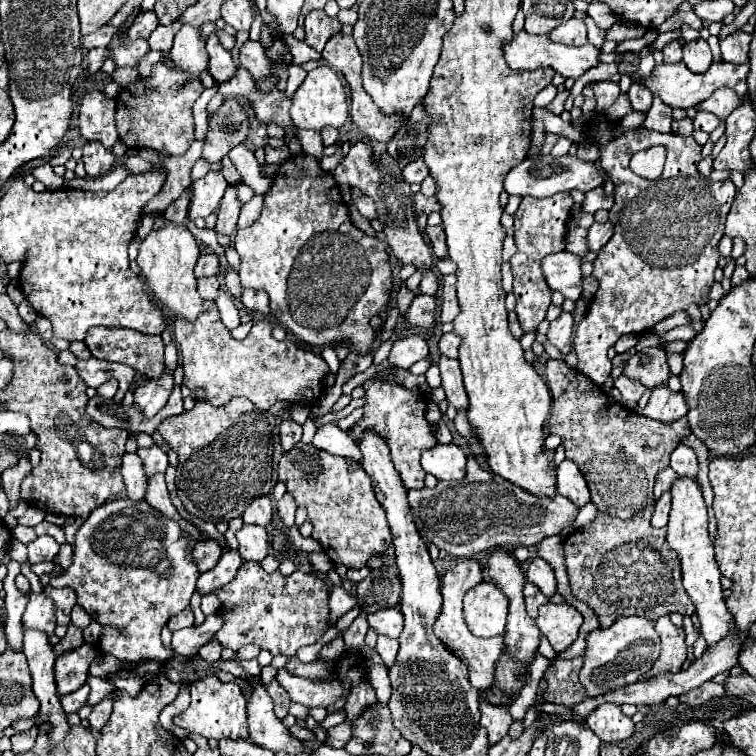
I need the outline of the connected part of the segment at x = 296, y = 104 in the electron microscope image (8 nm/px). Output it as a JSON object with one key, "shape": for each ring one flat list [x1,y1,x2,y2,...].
{"shape":[[320,65,306,75,304,83,298,87,298,91,292,97,290,117,298,129,314,129,314,131,320,131,326,125,332,125,338,129,346,123,346,117,348,117,346,91,340,77,328,65]]}

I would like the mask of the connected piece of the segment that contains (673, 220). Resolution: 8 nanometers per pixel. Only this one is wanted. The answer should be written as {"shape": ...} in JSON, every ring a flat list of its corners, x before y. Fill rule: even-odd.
{"shape":[[602,115,598,123,590,129,590,135,600,145,600,165,604,171,612,177,616,191,614,191,614,207,610,209,610,223,614,225,612,241,606,243,594,261,594,277,598,279,600,287,584,315,584,319,578,323,574,333,574,351,578,355,578,371,590,377,596,385,604,385,612,371,612,363,606,355,606,351,626,333,648,333,654,329,656,323,670,317,676,311,686,311,692,303,694,305,706,305,710,287,714,285,714,271,718,267,718,241,724,235,724,223,726,215,732,207,736,187,732,181,710,181,704,179,698,173,700,163,700,151,702,147,694,141,694,137,680,137,676,133,656,133,656,131,628,131,620,137,614,133,614,125,608,123],[654,145,666,147,666,165,662,175,656,181,638,177,630,169,630,157,636,151,650,149]]}

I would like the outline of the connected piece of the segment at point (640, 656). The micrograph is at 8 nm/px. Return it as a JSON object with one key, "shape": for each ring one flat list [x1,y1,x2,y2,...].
{"shape":[[622,617,608,629,596,629,588,635,588,649,584,653,584,667,582,667,582,685,590,697,602,695,610,689,630,685,638,681,644,673,644,665,652,665,660,655,660,637,654,631,654,621,646,617]]}

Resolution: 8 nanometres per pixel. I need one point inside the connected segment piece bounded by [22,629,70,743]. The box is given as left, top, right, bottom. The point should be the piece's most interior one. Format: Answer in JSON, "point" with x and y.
{"point":[37,648]}

